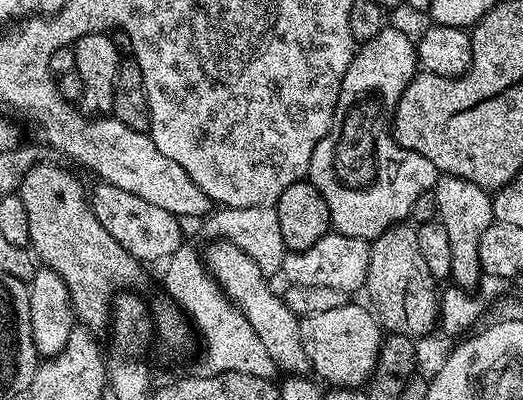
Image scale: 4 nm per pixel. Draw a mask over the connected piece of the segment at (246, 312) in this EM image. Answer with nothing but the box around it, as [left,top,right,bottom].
[203,240,311,375]

